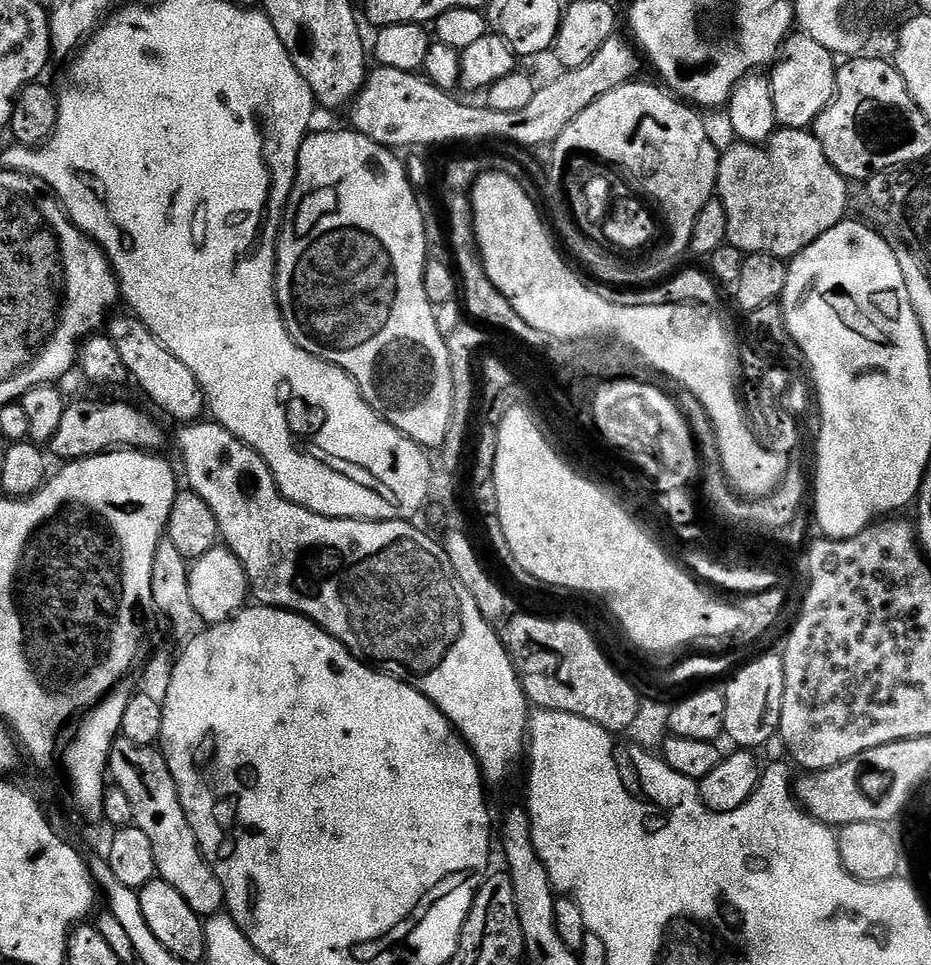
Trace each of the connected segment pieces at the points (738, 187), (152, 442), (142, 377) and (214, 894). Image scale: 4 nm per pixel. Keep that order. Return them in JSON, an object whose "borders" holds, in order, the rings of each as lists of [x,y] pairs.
{"borders":[[[[780,128],[765,144],[746,144],[743,142],[732,142],[728,149],[720,152],[720,165],[718,166],[718,178],[716,179],[716,192],[722,206],[726,206],[726,218],[728,219],[728,239],[727,243],[745,254],[750,252],[769,252],[781,258],[791,258],[805,248],[810,246],[826,230],[838,226],[840,221],[845,219],[848,208],[848,188],[844,185],[844,180],[840,177],[840,172],[835,168],[833,161],[824,152],[824,144],[816,136],[811,136],[811,131],[802,128]]],[[[80,400],[65,407],[62,423],[50,441],[50,449],[60,462],[71,462],[117,450],[156,454],[163,444],[164,428],[150,413],[132,404],[115,404],[112,400]]],[[[131,314],[115,316],[107,321],[106,336],[118,348],[118,355],[126,366],[131,383],[136,383],[170,419],[180,420],[176,422],[181,425],[199,421],[203,417],[200,415],[205,415],[206,401],[194,374],[190,374],[188,367],[178,362],[178,358],[174,358],[174,354],[170,354],[170,350],[166,350],[162,342],[146,330],[142,321]]],[[[117,739],[108,759],[108,770],[111,783],[122,786],[123,792],[134,805],[135,827],[140,828],[146,838],[150,838],[157,877],[174,886],[174,890],[186,898],[186,906],[190,906],[190,910],[197,912],[200,917],[217,915],[225,907],[224,891],[214,870],[200,852],[194,830],[182,810],[176,783],[170,774],[170,766],[164,760],[163,751],[155,747],[134,746],[134,742]]]]}

